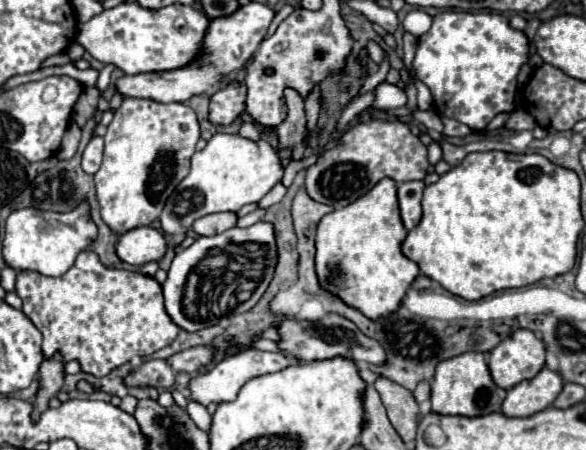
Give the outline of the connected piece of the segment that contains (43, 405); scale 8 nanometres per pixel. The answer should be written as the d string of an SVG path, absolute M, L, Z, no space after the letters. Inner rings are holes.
M54 353L52 357L46 357L38 369L38 391L30 413L32 423L36 423L40 415L48 409L50 399L54 399L60 393L62 385L64 385L64 361L60 353Z

